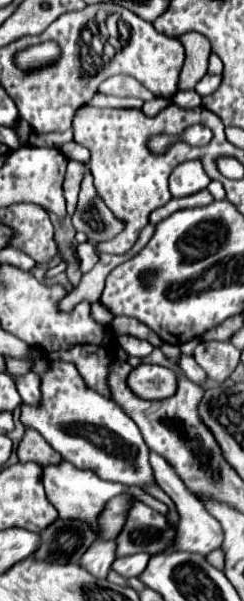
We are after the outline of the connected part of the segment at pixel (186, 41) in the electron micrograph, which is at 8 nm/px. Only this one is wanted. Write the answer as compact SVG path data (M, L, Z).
M195 31L181 35L179 41L187 51L187 59L179 75L179 89L191 89L201 79L201 75L207 73L207 59L211 53L211 45L201 33Z

